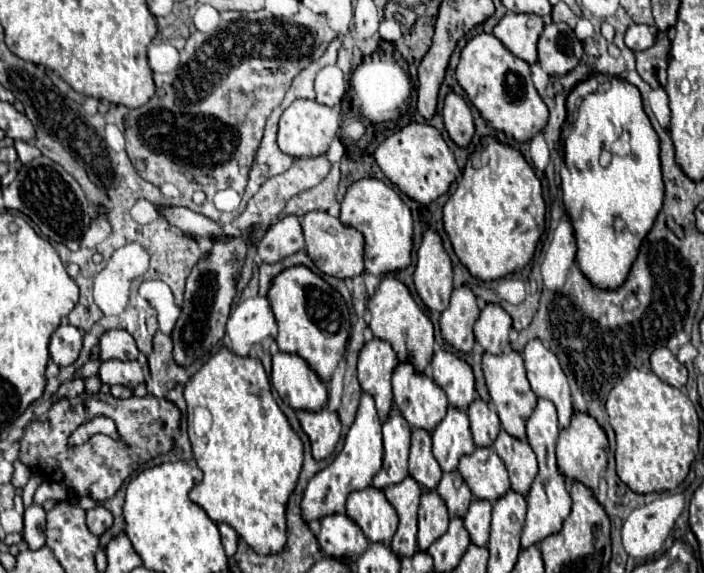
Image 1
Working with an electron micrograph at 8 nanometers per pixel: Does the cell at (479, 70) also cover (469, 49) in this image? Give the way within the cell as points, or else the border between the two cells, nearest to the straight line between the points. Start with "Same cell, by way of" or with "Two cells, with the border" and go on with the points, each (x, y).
Same cell, by way of (473, 61)

